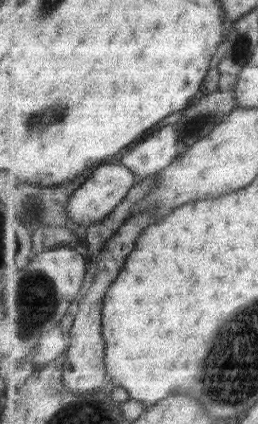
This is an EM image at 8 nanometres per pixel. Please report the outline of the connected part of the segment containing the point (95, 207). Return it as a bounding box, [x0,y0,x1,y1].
[69,162,141,227]

